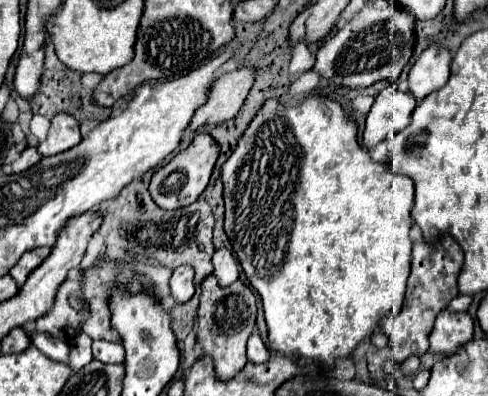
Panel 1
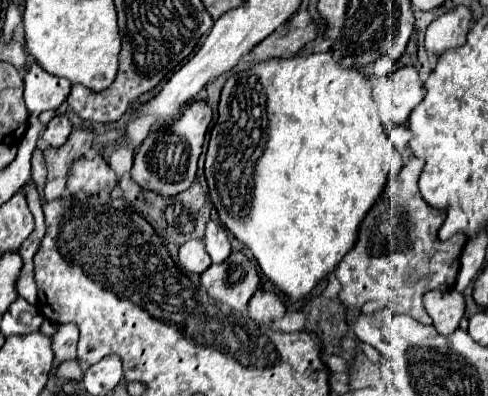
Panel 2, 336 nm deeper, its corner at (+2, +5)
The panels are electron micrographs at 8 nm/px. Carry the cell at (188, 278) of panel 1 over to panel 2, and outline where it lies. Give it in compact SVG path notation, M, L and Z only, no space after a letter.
M190 240L186 242L180 252L178 252L178 264L182 270L192 272L192 274L202 274L212 262L210 256L204 248L202 240Z

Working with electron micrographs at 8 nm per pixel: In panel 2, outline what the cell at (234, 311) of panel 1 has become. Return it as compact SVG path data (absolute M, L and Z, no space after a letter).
M232 252L222 264L212 264L200 282L214 300L224 302L230 312L242 314L258 290L260 278L246 254Z

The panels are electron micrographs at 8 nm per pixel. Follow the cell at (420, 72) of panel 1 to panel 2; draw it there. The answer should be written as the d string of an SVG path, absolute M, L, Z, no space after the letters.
M458 6L436 18L426 30L426 50L434 56L442 56L446 50L460 48L466 42L470 18L470 10L464 6Z

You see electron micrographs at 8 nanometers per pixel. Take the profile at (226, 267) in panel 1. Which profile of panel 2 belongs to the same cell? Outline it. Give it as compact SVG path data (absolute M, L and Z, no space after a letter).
M208 222L206 224L206 234L204 234L204 246L212 258L214 264L224 262L230 256L230 242L228 242L228 232L224 230L224 226L220 226L218 222Z

